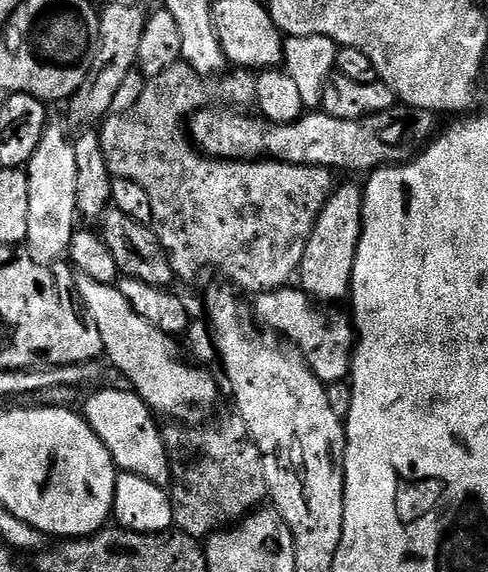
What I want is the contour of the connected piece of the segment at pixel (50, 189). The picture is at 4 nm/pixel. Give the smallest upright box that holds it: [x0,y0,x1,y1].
[26,123,78,266]

